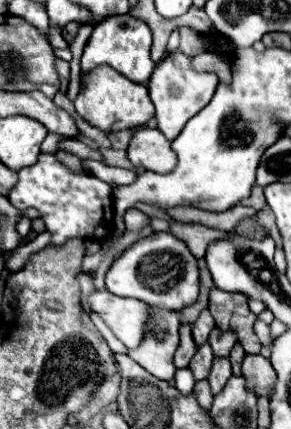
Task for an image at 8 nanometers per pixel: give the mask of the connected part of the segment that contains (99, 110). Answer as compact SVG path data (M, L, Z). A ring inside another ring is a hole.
M100 67L96 75L88 75L88 83L80 89L76 101L74 101L76 113L90 123L96 129L102 131L118 131L118 129L134 129L146 125L154 117L154 107L148 97L146 85L140 83L128 83L122 75L116 75L116 71L110 71L110 67Z

